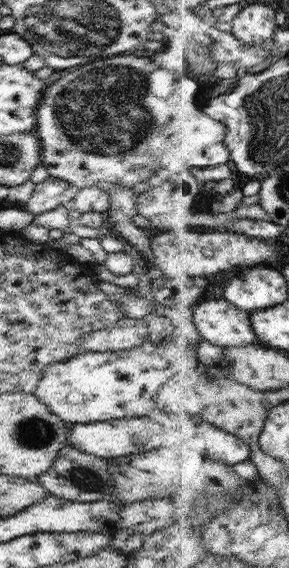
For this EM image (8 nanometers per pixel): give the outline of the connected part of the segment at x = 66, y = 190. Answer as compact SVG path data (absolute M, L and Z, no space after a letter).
M50 175L45 181L34 184L31 197L22 206L31 214L41 215L59 205L72 206L78 191L77 186Z

